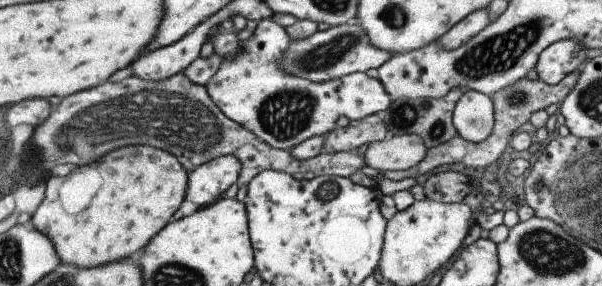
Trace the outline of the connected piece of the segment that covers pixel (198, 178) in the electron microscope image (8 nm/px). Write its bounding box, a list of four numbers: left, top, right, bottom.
[184,155,240,208]

